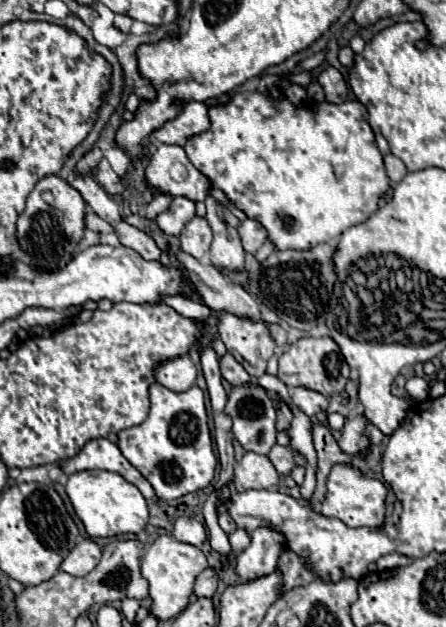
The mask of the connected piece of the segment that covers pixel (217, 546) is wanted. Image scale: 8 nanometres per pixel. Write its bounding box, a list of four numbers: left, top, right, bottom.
[204,493,232,555]

